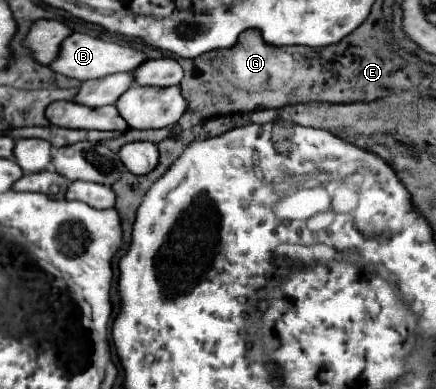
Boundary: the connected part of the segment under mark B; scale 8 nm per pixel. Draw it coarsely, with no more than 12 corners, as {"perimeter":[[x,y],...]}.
{"perimeter":[[75,32],[51,70],[67,78],[133,72],[137,48]]}

